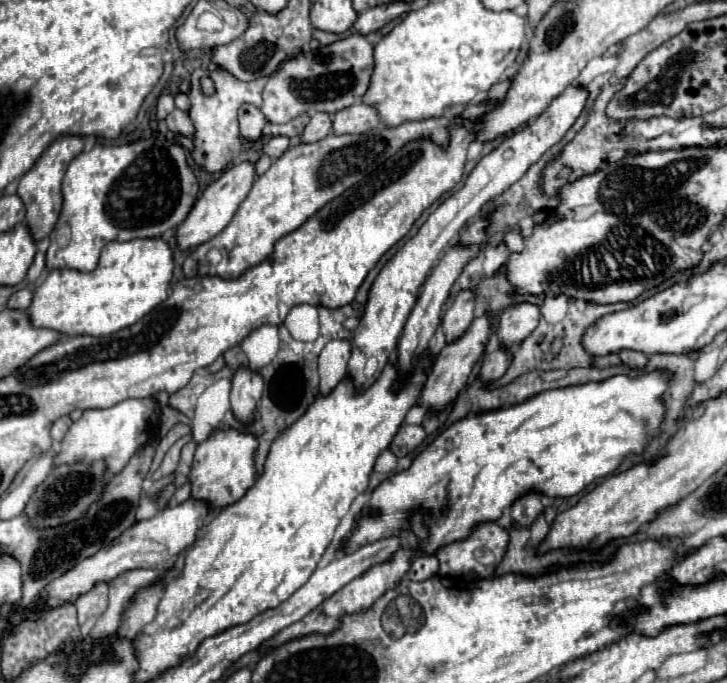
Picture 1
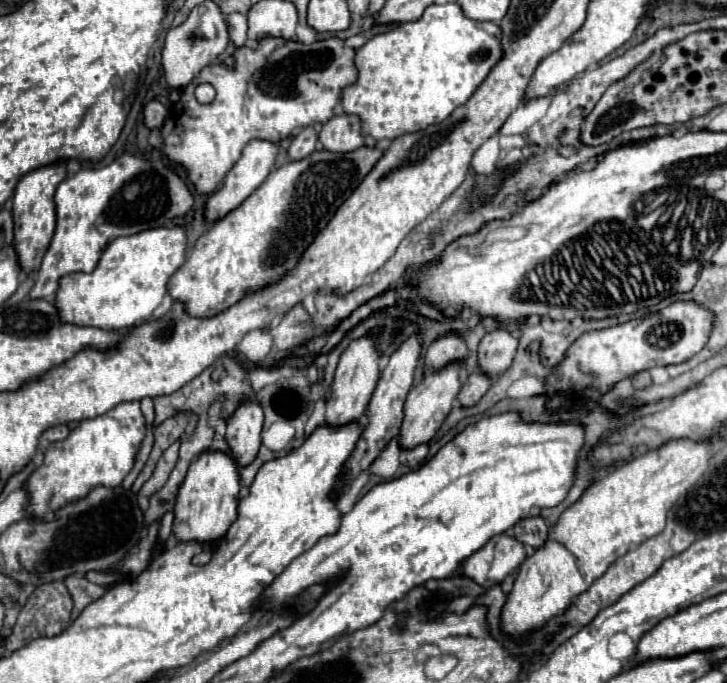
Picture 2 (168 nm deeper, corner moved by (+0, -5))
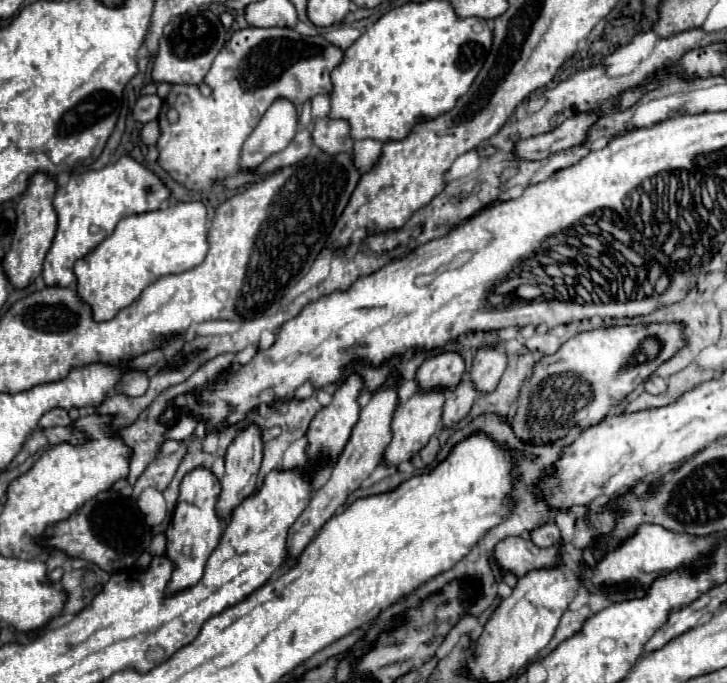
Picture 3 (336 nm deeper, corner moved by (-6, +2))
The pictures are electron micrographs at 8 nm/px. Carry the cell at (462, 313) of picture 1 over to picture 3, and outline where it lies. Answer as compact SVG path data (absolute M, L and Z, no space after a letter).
M443 352L433 358L427 358L417 370L415 378L419 390L453 390L465 372L465 362L457 352Z

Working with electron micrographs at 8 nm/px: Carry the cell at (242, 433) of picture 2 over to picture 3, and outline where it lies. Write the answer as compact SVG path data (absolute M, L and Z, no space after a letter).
M251 424L249 428L239 432L237 438L233 440L233 444L227 448L225 476L221 480L221 494L219 494L219 502L217 502L217 514L221 520L227 520L231 516L231 512L235 510L235 506L239 506L239 502L243 502L243 498L249 498L255 492L261 456L263 456L261 430L255 424Z

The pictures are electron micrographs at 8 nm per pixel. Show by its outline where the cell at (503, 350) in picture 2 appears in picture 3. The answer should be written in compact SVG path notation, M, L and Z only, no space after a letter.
M485 346L479 348L475 358L473 358L473 366L471 372L467 374L467 378L471 378L471 382L475 382L475 388L483 394L489 394L491 390L497 388L499 378L503 376L507 366L507 356L503 350Z

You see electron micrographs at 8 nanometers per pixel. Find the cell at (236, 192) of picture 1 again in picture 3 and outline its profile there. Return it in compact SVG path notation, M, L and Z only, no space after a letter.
M277 98L243 144L241 170L253 170L271 154L281 152L297 134L297 126L299 108L287 98Z

